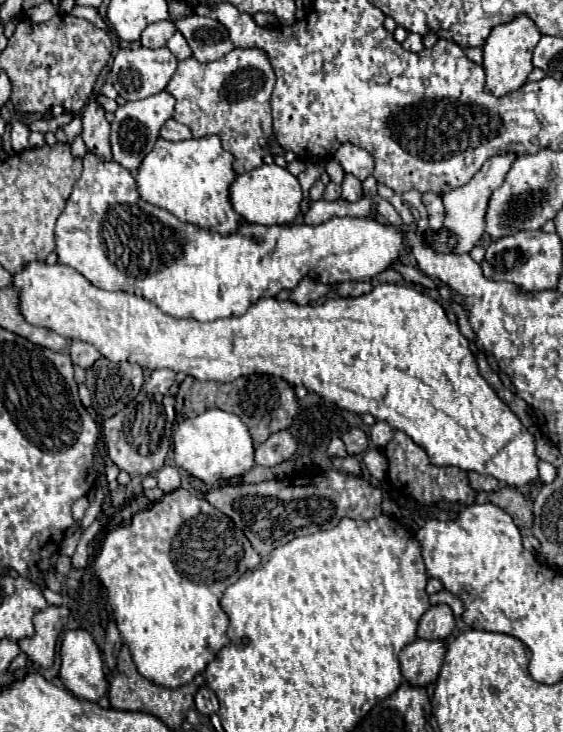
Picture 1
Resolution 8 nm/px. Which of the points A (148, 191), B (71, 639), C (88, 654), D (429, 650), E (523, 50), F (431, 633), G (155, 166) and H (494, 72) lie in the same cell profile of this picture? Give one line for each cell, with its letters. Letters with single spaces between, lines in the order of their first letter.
A G
B C
D
E H
F

